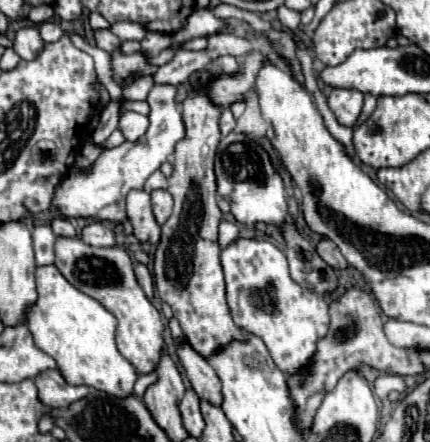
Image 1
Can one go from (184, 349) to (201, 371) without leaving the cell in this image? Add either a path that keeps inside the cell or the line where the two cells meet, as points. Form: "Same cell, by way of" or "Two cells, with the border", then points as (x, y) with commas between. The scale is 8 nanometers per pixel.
Same cell, by way of (191, 362)

